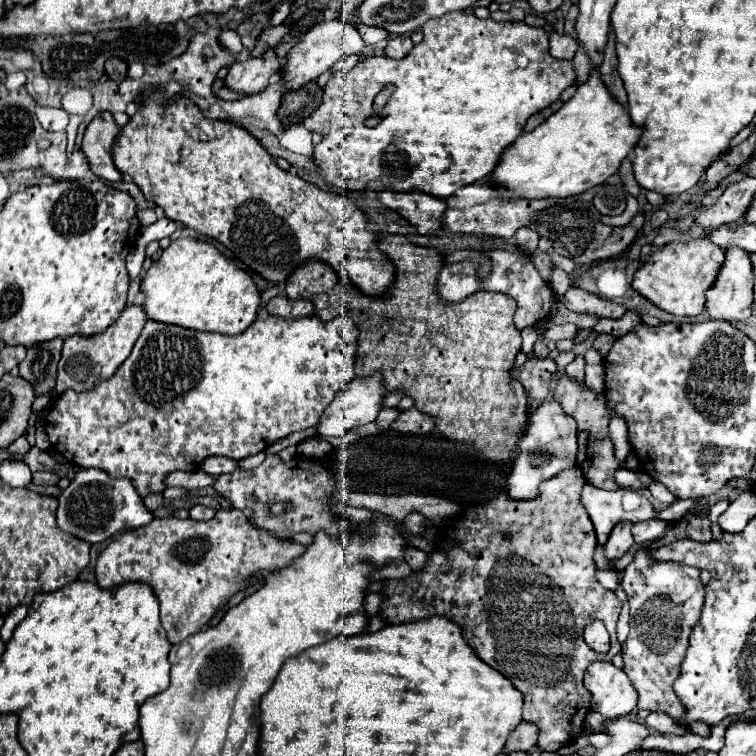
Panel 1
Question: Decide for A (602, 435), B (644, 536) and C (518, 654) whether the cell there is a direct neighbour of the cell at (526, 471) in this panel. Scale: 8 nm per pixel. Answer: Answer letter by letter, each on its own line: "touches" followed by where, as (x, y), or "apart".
A: touches (575, 422)
B: apart
C: touches (539, 485)

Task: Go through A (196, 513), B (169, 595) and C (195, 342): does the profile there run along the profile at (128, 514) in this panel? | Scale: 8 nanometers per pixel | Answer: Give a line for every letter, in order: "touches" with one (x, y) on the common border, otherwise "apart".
A: apart
B: touches (133, 528)
C: touches (115, 477)

